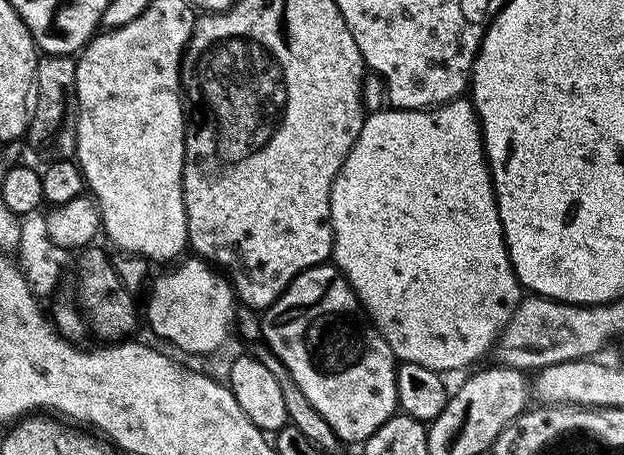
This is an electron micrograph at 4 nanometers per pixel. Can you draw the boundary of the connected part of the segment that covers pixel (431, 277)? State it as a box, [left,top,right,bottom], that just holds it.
[331,97,521,372]

